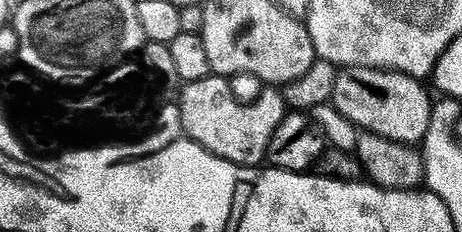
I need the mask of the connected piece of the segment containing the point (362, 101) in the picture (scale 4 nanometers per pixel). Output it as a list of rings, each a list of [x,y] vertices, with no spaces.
[[[350,65],[337,72],[330,104],[342,111],[342,115],[346,115],[346,119],[350,119],[350,123],[354,123],[357,129],[363,132],[377,133],[386,139],[401,141],[403,145],[416,145],[423,142],[430,127],[434,104],[433,98],[428,98],[424,84],[423,80],[411,77],[408,73],[397,73],[395,69],[371,69],[365,65]]]

